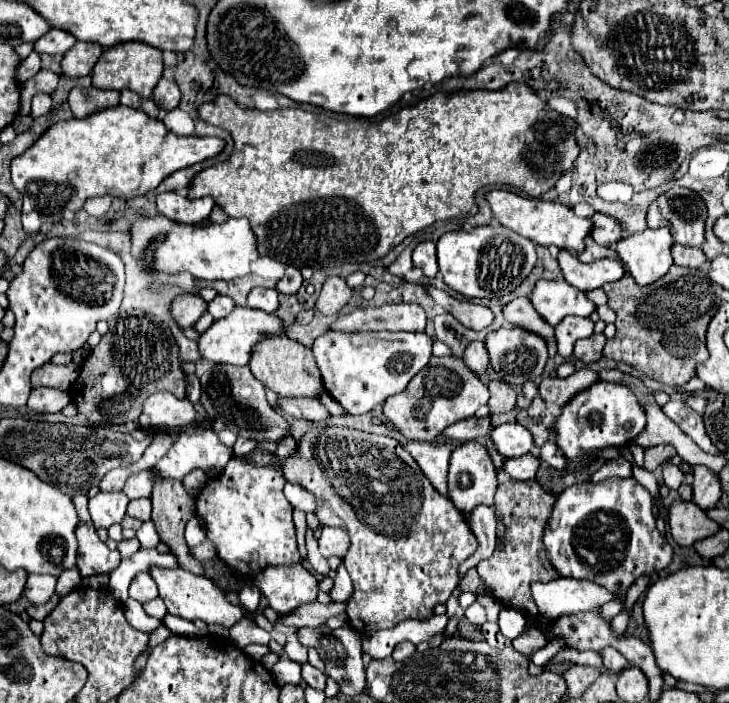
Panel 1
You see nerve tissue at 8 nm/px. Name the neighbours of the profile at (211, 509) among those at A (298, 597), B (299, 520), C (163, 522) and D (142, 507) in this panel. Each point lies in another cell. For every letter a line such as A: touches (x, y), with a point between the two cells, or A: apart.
A: touches (276, 564)
B: touches (295, 535)
C: touches (195, 507)
D: apart

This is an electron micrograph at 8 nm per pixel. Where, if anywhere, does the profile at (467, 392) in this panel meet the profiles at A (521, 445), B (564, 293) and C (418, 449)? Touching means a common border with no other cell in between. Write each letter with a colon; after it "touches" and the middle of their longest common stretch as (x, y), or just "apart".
A: apart
B: apart
C: touches (424, 441)

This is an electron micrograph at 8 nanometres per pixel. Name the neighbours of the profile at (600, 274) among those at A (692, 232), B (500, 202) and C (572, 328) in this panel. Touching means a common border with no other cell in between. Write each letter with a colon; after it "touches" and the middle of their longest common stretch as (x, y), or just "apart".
A: apart
B: touches (568, 251)
C: apart

